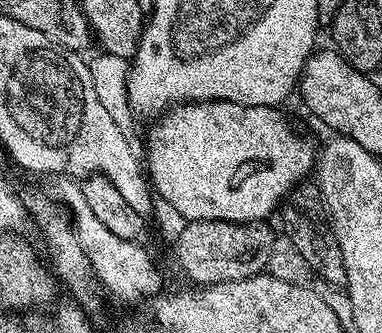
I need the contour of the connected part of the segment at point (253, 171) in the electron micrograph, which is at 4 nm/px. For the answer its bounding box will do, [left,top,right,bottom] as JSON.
[146,99,318,223]

